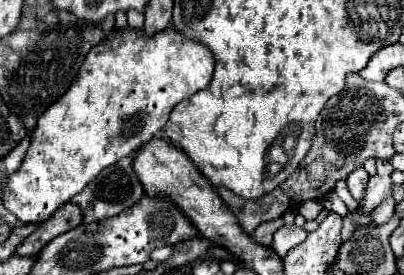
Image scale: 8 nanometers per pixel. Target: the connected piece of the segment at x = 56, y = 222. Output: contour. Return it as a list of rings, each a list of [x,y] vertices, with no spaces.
[[[74,204],[62,206],[62,210],[56,210],[46,222],[42,222],[16,250],[16,256],[32,258],[36,256],[52,238],[76,228],[82,222],[82,212]]]

